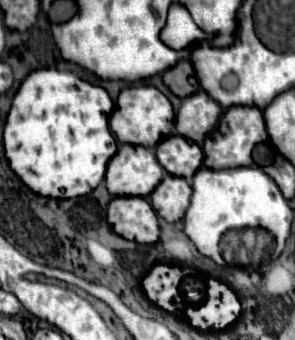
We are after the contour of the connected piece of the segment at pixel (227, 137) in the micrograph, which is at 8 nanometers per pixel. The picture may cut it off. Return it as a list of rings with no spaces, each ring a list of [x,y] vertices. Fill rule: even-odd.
[[[227,108],[223,114],[223,120],[219,120],[215,132],[207,136],[203,144],[203,166],[211,170],[221,170],[221,168],[239,168],[239,166],[253,166],[253,148],[261,142],[269,142],[263,114],[259,108]]]

